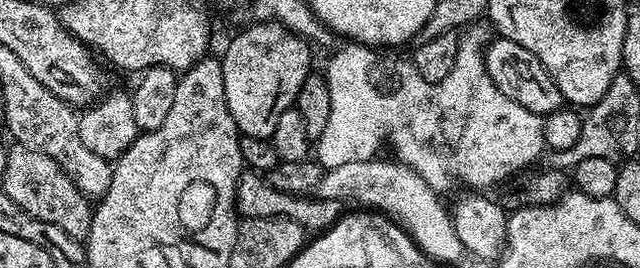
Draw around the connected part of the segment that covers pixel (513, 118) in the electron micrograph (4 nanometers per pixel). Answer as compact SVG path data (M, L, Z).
M470 25L461 32L456 53L456 65L448 77L429 83L413 65L406 61L398 67L394 59L386 63L382 75L382 59L369 45L353 41L339 55L326 63L326 99L330 108L326 111L326 124L322 136L316 139L316 159L324 168L348 165L352 161L375 158L382 143L394 146L397 162L409 167L415 175L424 179L433 191L445 193L453 179L459 179L466 189L486 189L509 175L517 176L529 163L543 156L546 142L542 128L543 116L529 112L518 105L510 95L497 88L485 67L484 52L488 44L486 31L479 25Z

